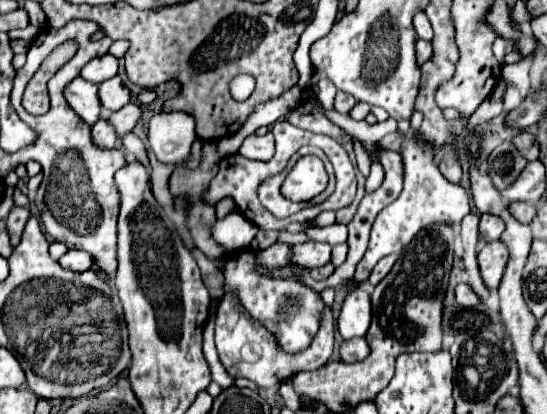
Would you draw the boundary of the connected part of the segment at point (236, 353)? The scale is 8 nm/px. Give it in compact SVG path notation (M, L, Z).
M228 291L216 311L216 349L220 353L220 361L228 369L228 373L236 377L246 377L254 383L258 383L260 389L278 387L282 381L294 377L302 369L318 369L322 363L330 359L334 347L334 315L332 309L326 307L322 311L320 329L314 335L314 341L308 349L302 353L286 353L280 349L274 333L270 333L260 321L252 319L246 309L242 309L238 295L234 291Z

